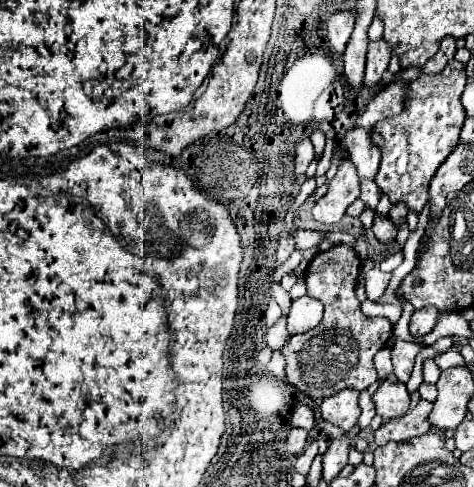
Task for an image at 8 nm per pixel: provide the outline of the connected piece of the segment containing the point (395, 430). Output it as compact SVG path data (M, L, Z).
M419 401L411 411L407 411L401 417L385 421L377 431L375 431L375 443L385 445L389 441L409 441L417 435L423 435L429 431L429 413L433 405L429 401Z

